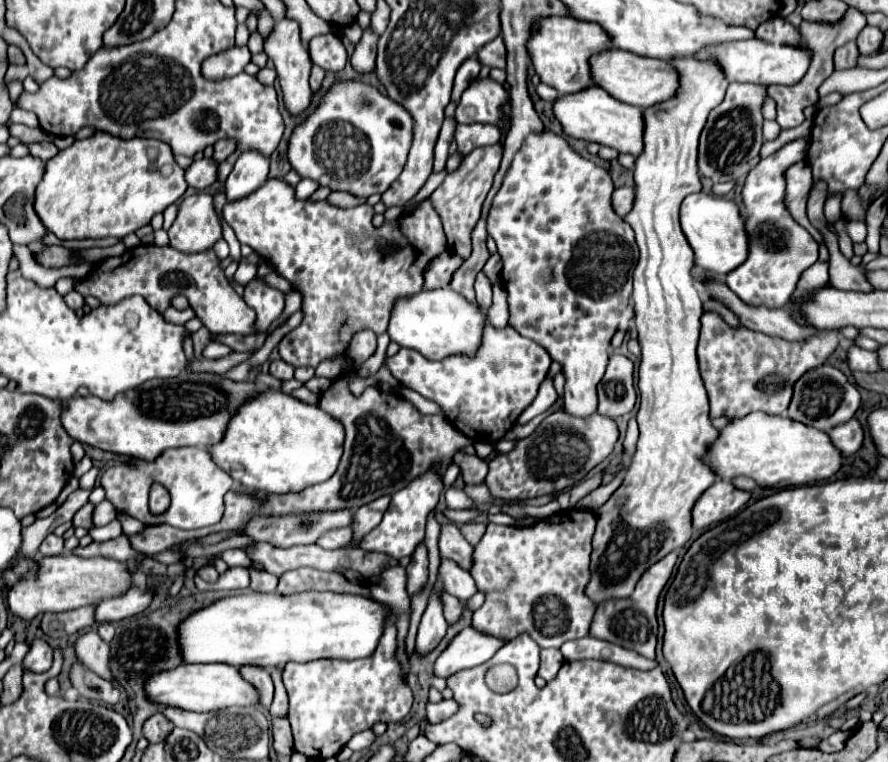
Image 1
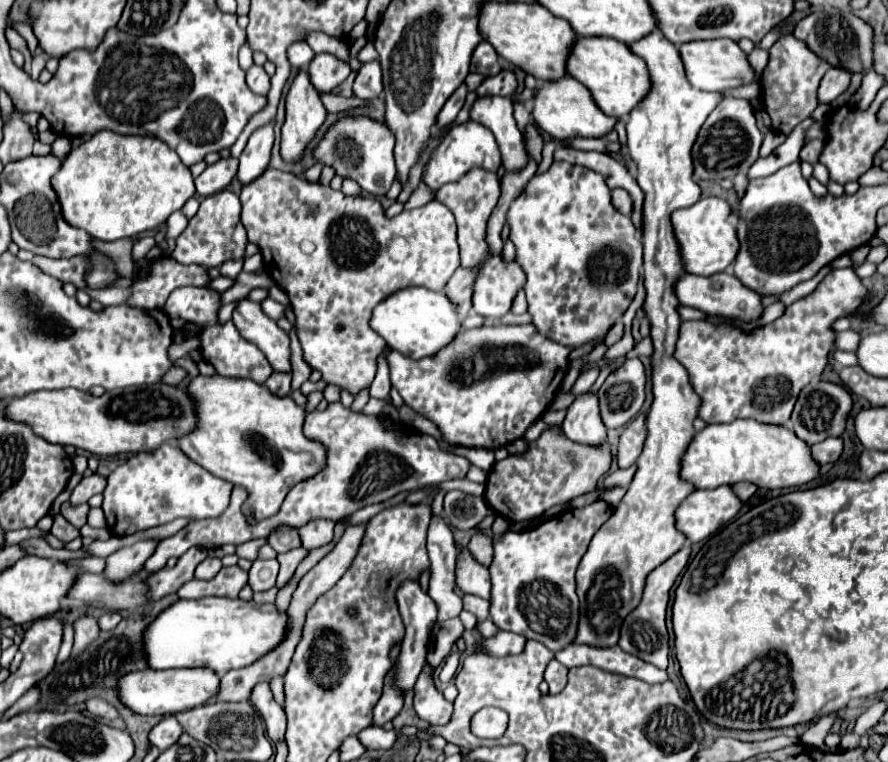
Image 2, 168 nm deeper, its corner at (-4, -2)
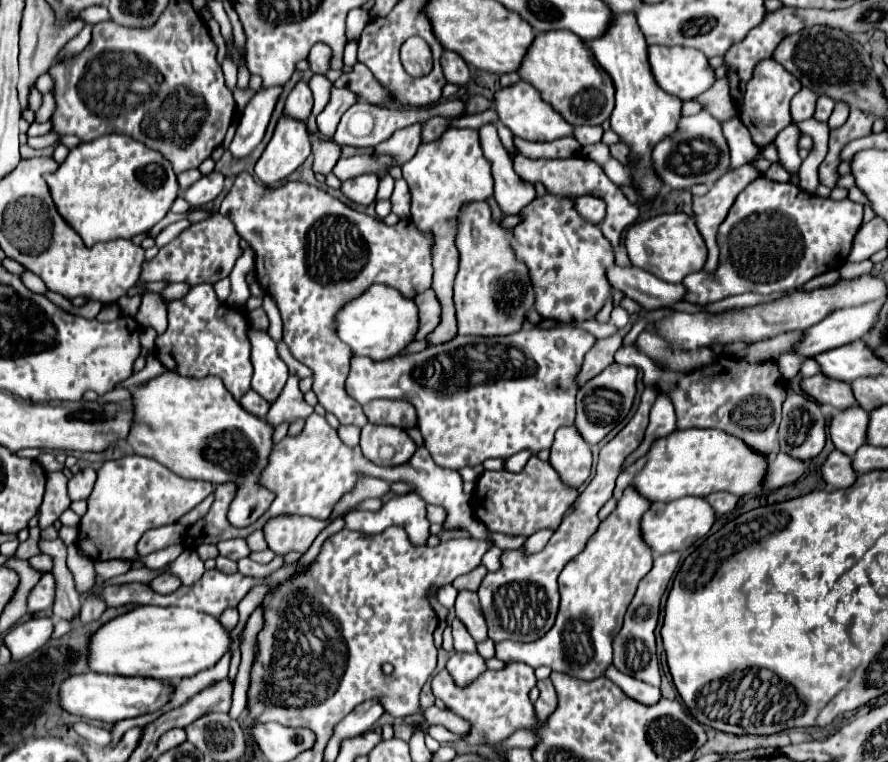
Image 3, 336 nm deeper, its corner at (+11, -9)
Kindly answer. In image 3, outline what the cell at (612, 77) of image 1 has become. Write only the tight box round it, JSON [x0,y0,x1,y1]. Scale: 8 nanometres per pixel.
[518,33,614,127]

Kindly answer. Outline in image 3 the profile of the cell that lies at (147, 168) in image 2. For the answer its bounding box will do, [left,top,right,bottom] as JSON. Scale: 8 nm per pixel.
[44,135,178,247]

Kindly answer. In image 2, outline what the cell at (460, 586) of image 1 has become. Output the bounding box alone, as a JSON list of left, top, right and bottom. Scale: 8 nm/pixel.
[463,594,489,624]

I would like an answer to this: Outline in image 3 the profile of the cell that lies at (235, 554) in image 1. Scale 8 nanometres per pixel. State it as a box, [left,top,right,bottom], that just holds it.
[218,539,250,561]

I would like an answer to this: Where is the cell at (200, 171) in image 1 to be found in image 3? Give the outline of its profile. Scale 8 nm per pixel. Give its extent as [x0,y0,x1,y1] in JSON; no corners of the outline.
[182,171,224,207]

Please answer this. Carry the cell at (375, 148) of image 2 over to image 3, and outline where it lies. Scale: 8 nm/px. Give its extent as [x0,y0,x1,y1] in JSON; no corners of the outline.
[340,173,378,205]

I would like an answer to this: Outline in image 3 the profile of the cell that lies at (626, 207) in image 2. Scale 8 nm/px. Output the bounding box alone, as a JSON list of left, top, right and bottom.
[574,195,606,225]

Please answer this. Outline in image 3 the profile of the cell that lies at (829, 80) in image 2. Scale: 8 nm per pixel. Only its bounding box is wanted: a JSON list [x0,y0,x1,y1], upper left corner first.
[792,89,816,121]

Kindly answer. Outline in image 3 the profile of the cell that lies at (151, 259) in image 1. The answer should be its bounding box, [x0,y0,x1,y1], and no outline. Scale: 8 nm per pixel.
[248,329,288,401]

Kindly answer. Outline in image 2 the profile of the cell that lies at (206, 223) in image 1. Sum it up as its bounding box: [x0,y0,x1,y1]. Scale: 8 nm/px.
[171,190,249,268]

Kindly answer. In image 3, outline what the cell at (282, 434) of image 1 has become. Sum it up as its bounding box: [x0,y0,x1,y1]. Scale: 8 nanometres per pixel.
[126,371,274,527]

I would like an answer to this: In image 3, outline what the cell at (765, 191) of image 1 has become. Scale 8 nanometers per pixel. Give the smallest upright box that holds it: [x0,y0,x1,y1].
[682,175,860,305]

